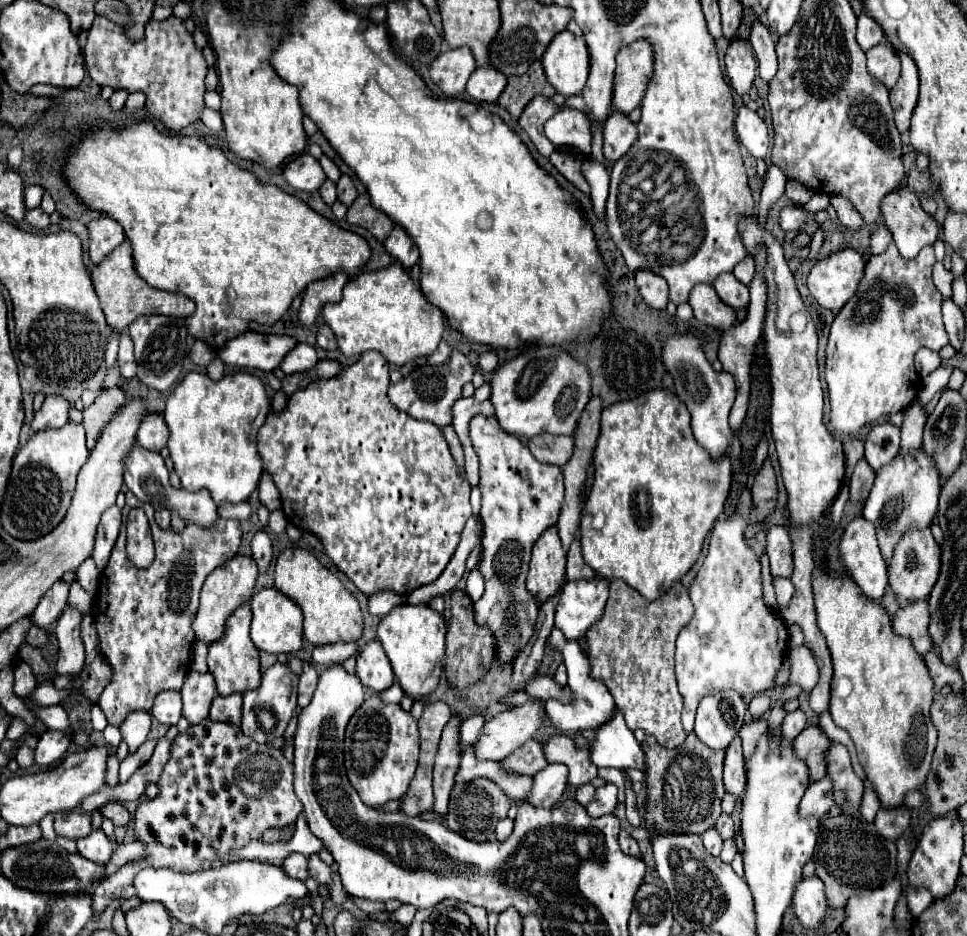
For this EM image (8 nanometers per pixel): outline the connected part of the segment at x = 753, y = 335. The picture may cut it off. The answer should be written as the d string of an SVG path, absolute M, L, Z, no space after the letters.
M758 274L754 276L752 284L750 284L750 314L748 314L748 320L744 320L742 324L738 324L734 330L730 332L724 332L720 336L720 342L718 342L718 360L722 362L722 368L724 372L730 372L736 380L736 402L732 406L732 412L730 412L730 426L732 428L740 428L742 426L742 420L746 416L746 408L748 408L748 394L750 394L750 364L752 364L752 352L754 352L754 344L756 340L760 338L760 332L762 332L762 326L764 326L764 314L766 314L766 286L760 282Z

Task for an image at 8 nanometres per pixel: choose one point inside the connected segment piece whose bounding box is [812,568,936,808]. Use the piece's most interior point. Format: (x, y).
(881, 692)

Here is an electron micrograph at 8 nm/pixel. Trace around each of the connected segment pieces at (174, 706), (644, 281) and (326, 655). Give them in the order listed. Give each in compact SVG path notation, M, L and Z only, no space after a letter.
M164 690L156 696L154 706L150 710L150 714L162 722L162 724L176 724L182 716L182 700L180 700L180 692L176 690Z
M640 270L636 274L636 286L638 286L642 298L646 300L646 304L650 304L650 308L666 310L668 284L666 284L666 280L662 280L662 276L646 272L646 270Z
M330 644L330 646L316 646L314 648L314 662L336 664L338 658L350 658L356 652L358 644Z

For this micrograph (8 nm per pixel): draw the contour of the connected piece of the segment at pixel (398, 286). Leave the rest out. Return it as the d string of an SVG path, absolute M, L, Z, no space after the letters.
M392 262L390 266L368 272L362 270L344 286L342 300L322 308L326 324L334 330L338 348L344 356L360 356L366 350L376 350L396 366L404 366L414 358L430 356L444 332L444 314L440 308L428 304L420 288L410 276L410 270Z

